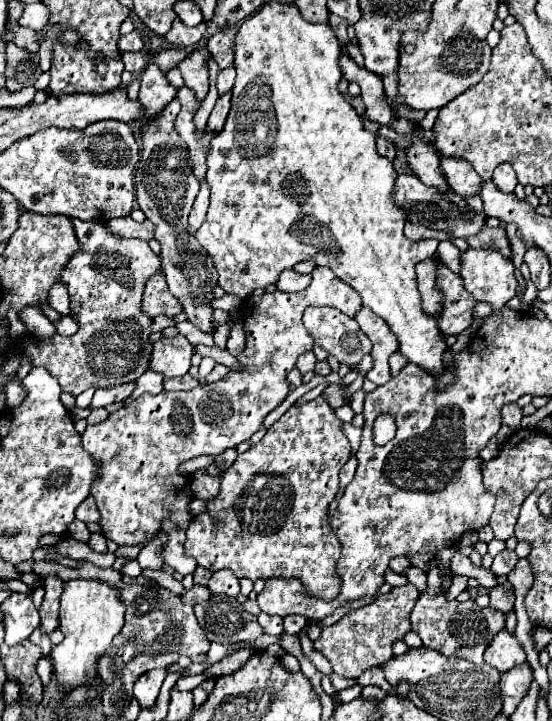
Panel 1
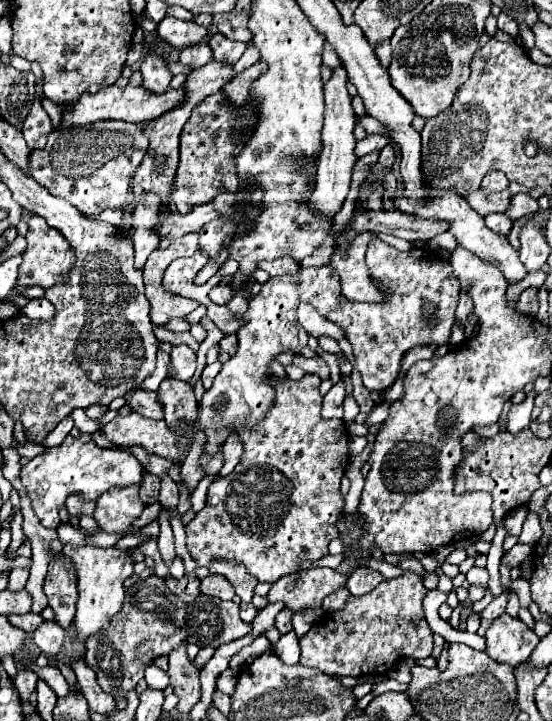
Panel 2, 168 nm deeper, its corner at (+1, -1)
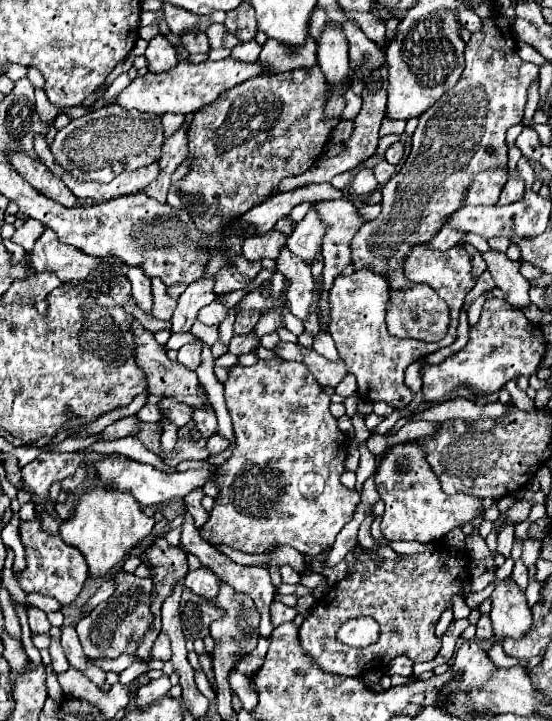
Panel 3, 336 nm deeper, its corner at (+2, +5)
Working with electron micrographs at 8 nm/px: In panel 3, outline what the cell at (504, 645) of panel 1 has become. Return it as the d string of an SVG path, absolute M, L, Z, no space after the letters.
M505 578L497 584L491 594L491 622L495 636L503 638L521 638L531 626L531 608L527 606L525 592L511 580Z

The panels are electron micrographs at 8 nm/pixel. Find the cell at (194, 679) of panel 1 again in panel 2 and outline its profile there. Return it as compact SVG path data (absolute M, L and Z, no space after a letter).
M224 670L218 678L216 678L216 688L220 690L220 692L224 692L224 694L232 694L232 690L234 690L234 684L236 684L236 672L234 670Z

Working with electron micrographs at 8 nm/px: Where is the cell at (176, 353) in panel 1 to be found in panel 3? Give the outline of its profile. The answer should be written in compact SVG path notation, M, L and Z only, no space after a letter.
M197 340L197 342L193 342L193 344L181 346L181 348L179 348L179 358L177 358L177 362L183 364L183 366L187 366L189 370L197 370L197 366L201 364L201 346L203 346L201 340Z

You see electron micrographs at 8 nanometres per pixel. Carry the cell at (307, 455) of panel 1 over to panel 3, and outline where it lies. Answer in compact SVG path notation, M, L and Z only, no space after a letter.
M259 360L257 364L247 366L247 368L245 366L233 366L233 370L229 372L229 378L223 386L225 386L225 404L227 404L227 410L229 410L231 420L233 420L235 450L233 450L233 456L223 466L219 466L219 470L217 470L219 474L217 474L215 484L221 490L221 496L215 500L215 506L213 506L213 512L211 512L207 524L199 530L201 538L207 540L209 544L227 544L227 546L231 546L235 550L241 550L241 552L247 552L247 554L261 554L269 546L283 546L283 544L293 546L295 550L299 550L301 554L307 554L307 556L319 556L323 552L329 552L337 534L353 518L355 508L361 502L357 492L347 490L339 482L339 476L345 470L343 462L345 462L345 456L347 456L347 436L337 428L337 420L329 412L329 406L331 406L329 394L325 394L325 390L313 378L313 374L307 370L305 364L285 362L285 360Z

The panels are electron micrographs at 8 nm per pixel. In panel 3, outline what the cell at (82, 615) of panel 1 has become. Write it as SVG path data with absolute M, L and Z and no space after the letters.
M95 478L93 486L87 486L77 508L75 508L75 516L69 520L61 521L52 504L37 504L35 506L37 512L48 512L56 518L59 524L59 532L61 538L79 548L89 564L89 574L93 578L103 578L107 574L113 572L113 568L117 564L121 564L127 558L127 552L139 542L143 540L147 534L151 534L155 520L151 516L145 516L141 510L141 504L133 498L131 492L119 492L117 488L101 482L99 478Z

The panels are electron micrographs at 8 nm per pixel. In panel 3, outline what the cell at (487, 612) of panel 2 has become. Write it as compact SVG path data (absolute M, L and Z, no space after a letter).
M481 616L479 624L477 624L477 640L493 640L493 628L491 628L491 620L489 616Z

